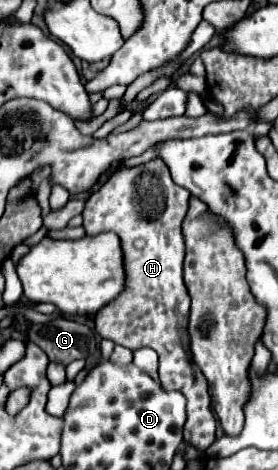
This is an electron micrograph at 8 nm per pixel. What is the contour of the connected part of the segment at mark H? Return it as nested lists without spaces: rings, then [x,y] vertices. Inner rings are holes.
[[[152,159],[144,165],[130,167],[128,171],[114,171],[100,189],[90,193],[82,217],[86,233],[114,231],[120,237],[126,275],[130,275],[126,295],[98,311],[96,331],[104,339],[132,351],[136,345],[148,345],[158,353],[162,389],[178,391],[186,397],[184,441],[204,453],[216,439],[216,419],[210,409],[206,379],[196,371],[188,353],[186,317],[190,297],[182,281],[184,243],[180,231],[188,201],[190,193],[170,179],[170,171],[166,171],[166,165],[160,159]]]

